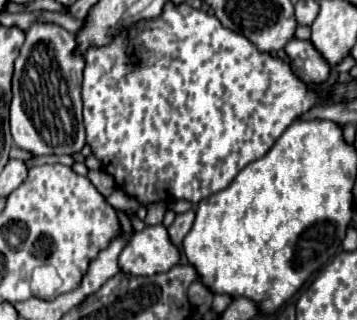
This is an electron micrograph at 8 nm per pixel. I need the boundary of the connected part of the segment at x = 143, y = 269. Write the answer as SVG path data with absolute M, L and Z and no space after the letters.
M163 224L133 232L119 254L119 268L131 276L153 276L171 270L179 262L179 250L167 240Z

